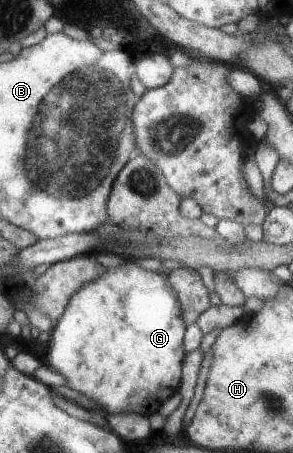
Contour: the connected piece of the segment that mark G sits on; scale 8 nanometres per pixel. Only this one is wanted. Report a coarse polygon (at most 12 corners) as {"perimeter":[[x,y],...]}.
{"perimeter":[[135,260],[68,299],[49,367],[147,417],[186,354],[167,277]]}

